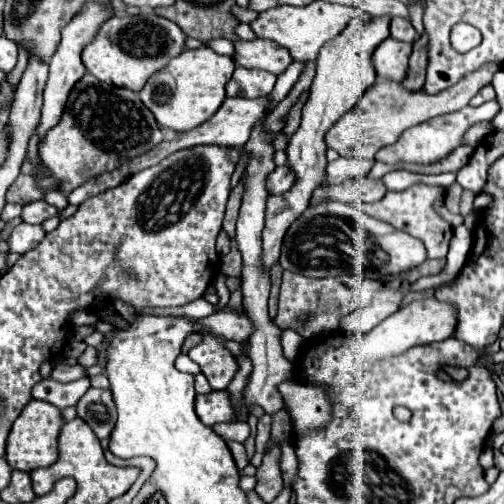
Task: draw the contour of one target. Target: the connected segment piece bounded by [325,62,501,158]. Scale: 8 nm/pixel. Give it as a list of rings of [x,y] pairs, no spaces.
[[[493,62],[485,64],[477,72],[465,74],[457,84],[433,96],[423,90],[411,92],[411,90],[405,90],[401,84],[381,80],[373,88],[369,88],[369,92],[365,92],[361,100],[335,122],[335,126],[331,126],[331,130],[325,136],[325,142],[329,148],[337,150],[341,156],[373,158],[383,146],[397,142],[397,138],[401,136],[401,132],[405,132],[405,128],[431,120],[431,116],[441,116],[441,114],[455,112],[467,106],[469,100],[479,92],[479,88],[491,84],[491,78],[497,70],[501,70],[501,64],[493,64]]]

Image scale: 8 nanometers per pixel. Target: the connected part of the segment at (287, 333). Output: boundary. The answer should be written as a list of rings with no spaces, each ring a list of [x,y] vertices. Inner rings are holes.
[[[283,330],[283,332],[281,332],[281,348],[283,348],[283,356],[285,356],[289,362],[295,360],[301,342],[303,342],[303,338],[301,338],[295,330]]]

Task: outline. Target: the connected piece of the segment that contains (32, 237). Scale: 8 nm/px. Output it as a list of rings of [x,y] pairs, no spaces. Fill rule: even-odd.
[[[19,224],[19,226],[13,228],[13,232],[11,232],[11,236],[9,236],[9,248],[11,248],[11,252],[25,254],[25,252],[29,252],[31,248],[35,248],[43,238],[45,238],[43,226]]]

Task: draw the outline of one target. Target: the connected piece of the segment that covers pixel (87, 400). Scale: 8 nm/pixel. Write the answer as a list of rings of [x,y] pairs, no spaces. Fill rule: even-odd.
[[[89,388],[89,392],[77,404],[77,416],[89,424],[99,440],[107,440],[117,422],[117,410],[111,392]]]

